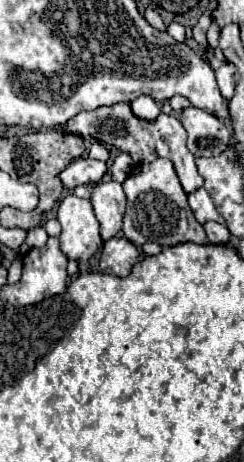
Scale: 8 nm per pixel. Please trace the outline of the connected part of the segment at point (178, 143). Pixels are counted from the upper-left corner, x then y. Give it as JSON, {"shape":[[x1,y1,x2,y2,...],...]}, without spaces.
{"shape":[[119,103,119,105,111,105,111,107,99,107,93,111,77,113,75,117,71,117,71,121,63,123,61,129,67,133,73,133,73,135,81,135,81,137,93,137,99,143,105,143,105,145,111,145,119,151,125,151,131,155,131,159,135,163,151,163,157,157,171,159,185,193,191,193,203,185,203,179,195,167,195,155,185,145,187,133,183,129,181,121,175,119,173,115,159,113,157,119,147,121,147,119,139,119,131,111,129,103]]}

